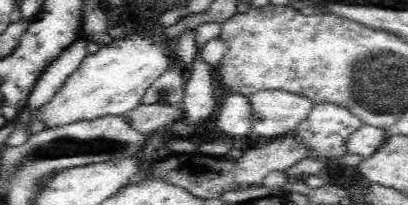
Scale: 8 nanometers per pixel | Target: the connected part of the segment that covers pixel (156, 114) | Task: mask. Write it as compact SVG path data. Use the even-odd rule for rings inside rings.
M155 103L154 105L139 105L126 114L129 126L139 130L141 134L152 134L165 130L171 124L181 121L185 115L182 107Z

